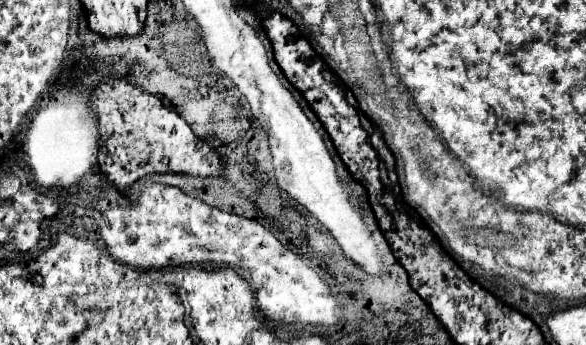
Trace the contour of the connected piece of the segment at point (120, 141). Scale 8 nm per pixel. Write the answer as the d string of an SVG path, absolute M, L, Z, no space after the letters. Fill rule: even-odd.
M110 78L108 84L100 84L92 96L92 110L98 114L100 124L100 168L120 192L128 192L134 182L146 174L186 174L194 178L224 176L214 148L194 136L190 126L172 110L168 110L160 98L140 92L140 88L124 82L122 78Z

